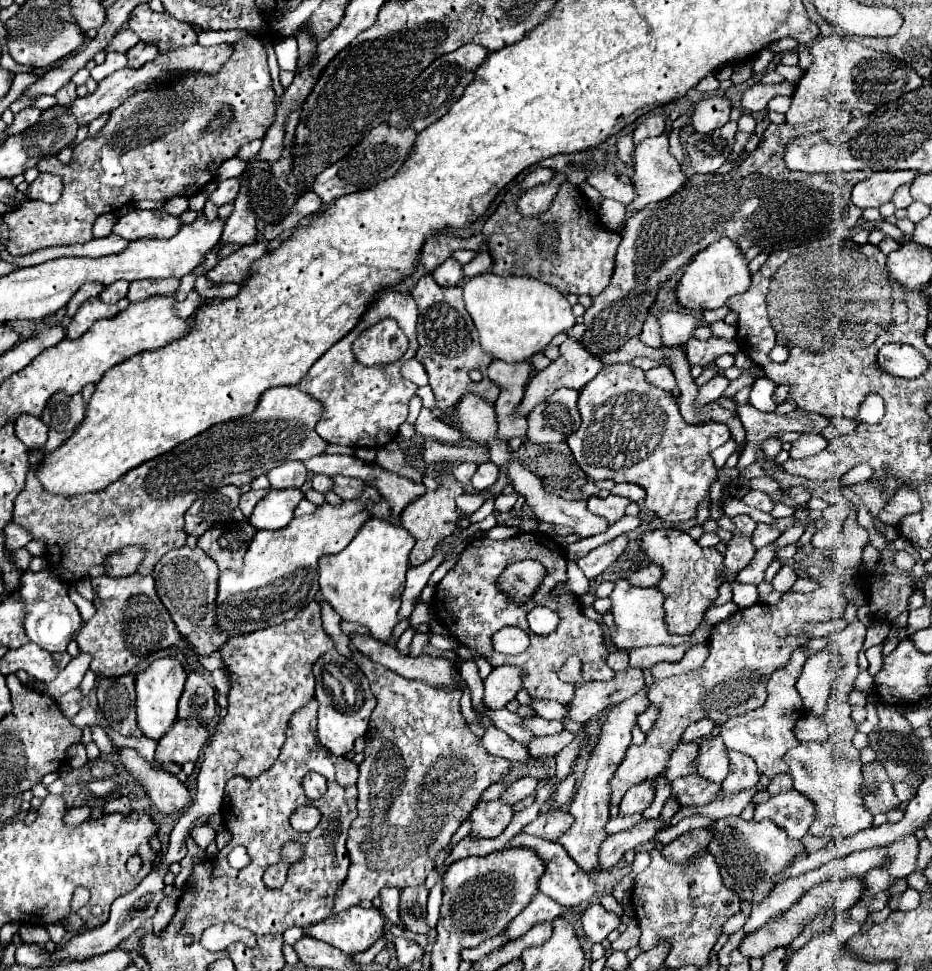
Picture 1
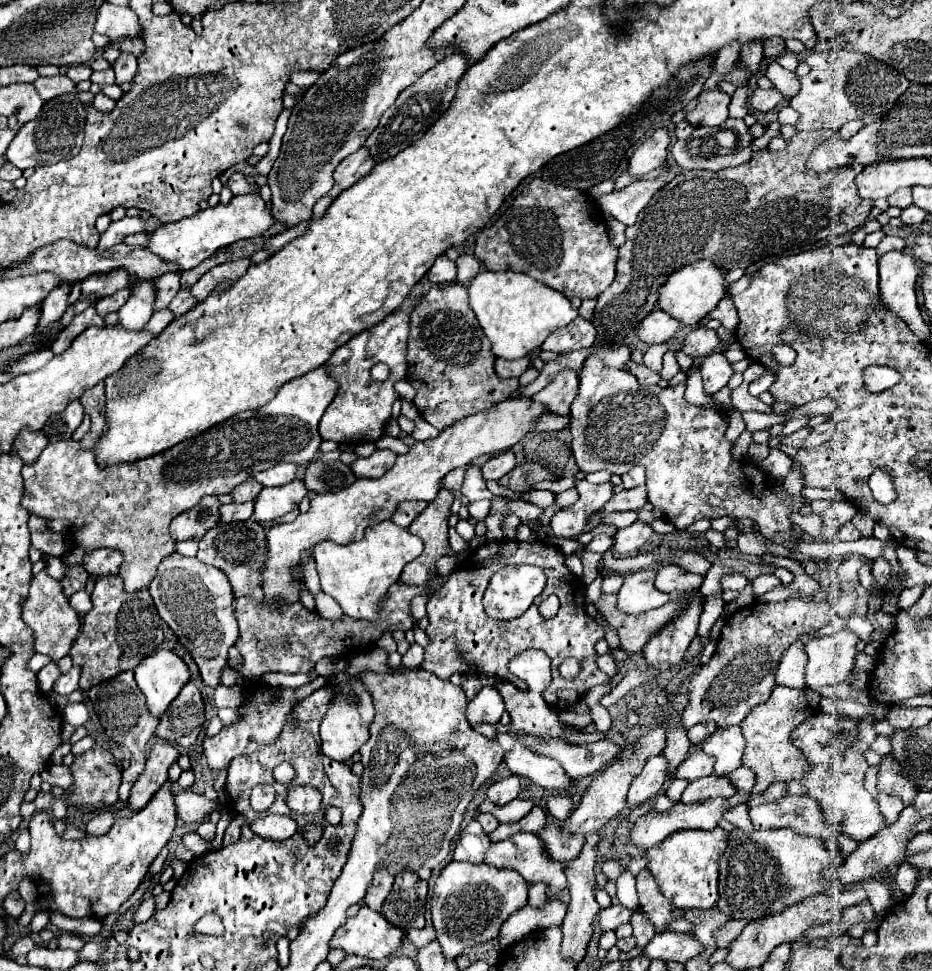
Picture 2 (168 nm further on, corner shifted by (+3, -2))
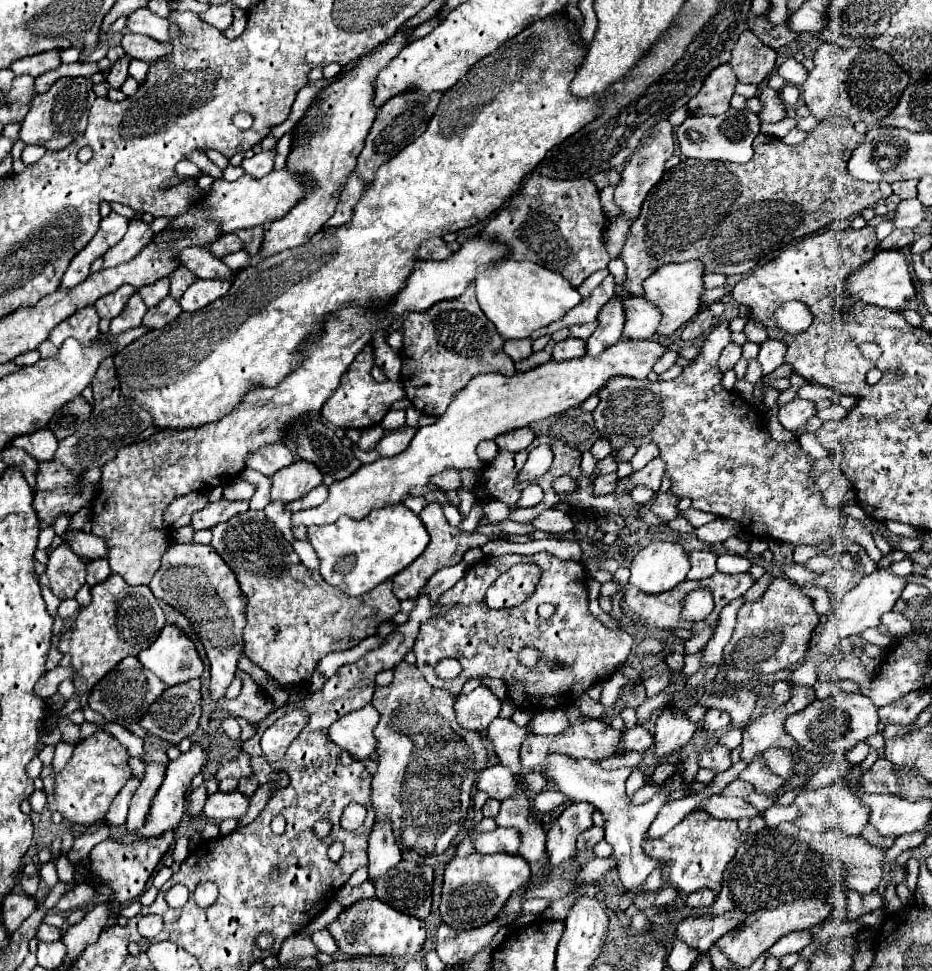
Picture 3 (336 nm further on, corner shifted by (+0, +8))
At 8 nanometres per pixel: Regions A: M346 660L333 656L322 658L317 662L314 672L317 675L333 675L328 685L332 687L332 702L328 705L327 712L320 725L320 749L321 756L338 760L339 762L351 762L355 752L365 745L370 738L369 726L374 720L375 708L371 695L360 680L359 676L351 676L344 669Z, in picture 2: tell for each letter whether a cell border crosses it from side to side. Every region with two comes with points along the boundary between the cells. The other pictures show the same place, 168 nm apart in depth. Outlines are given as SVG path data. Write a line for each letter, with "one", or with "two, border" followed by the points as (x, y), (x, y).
A: one

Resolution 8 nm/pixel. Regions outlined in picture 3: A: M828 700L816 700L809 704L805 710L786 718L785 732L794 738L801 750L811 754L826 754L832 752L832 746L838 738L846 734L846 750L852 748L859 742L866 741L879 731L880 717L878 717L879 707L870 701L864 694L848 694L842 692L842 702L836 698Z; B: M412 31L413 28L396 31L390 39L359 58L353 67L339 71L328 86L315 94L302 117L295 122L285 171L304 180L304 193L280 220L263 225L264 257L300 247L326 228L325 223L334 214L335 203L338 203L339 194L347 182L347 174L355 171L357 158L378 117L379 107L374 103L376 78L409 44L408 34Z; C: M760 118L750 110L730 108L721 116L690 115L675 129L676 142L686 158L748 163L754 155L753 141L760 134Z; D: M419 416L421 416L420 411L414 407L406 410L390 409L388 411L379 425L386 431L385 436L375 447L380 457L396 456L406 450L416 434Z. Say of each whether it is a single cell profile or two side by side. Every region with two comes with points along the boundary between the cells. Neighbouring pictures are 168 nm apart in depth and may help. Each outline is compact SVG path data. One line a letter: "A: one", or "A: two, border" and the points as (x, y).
A: one
B: one
C: one
D: two, border (406, 410), (404, 412), (404, 426), (398, 430), (386, 432)

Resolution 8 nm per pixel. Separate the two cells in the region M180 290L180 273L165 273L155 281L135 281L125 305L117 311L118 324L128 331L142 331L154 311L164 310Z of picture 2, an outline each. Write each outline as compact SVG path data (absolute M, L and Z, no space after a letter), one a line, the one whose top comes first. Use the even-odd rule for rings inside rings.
M165 273L155 278L154 311L164 310L180 290L180 273Z
M135 281L125 305L117 311L118 324L128 331L142 331L154 314L154 281Z

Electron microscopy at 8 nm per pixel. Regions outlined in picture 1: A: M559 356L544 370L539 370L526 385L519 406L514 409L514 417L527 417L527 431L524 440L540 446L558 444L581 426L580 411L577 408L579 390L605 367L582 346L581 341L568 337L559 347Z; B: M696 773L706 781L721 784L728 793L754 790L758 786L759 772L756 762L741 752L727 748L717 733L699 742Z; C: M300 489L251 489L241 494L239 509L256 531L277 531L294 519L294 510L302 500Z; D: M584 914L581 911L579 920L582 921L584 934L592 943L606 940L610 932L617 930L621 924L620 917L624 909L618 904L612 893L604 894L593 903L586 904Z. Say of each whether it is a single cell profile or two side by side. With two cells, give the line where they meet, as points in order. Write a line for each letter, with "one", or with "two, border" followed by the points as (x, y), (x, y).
A: two, border (578, 391), (571, 387), (558, 387), (527, 417)
B: two, border (727, 748), (728, 771), (721, 784)
C: two, border (269, 489), (253, 507), (248, 518)
D: two, border (596, 901), (608, 910), (619, 917)

